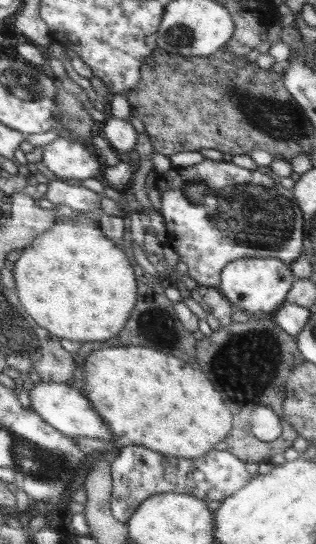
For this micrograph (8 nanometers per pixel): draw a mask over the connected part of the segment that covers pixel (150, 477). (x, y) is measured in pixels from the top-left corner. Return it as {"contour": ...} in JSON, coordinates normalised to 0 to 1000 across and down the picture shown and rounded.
{"contour":[[[408,818],[354,838],[351,939],[370,956],[402,960],[443,928],[491,910],[598,906],[642,919],[706,921],[731,915],[794,882],[775,864],[775,849],[709,822],[655,831],[633,842],[563,842],[525,838],[494,827],[440,818]]]}

